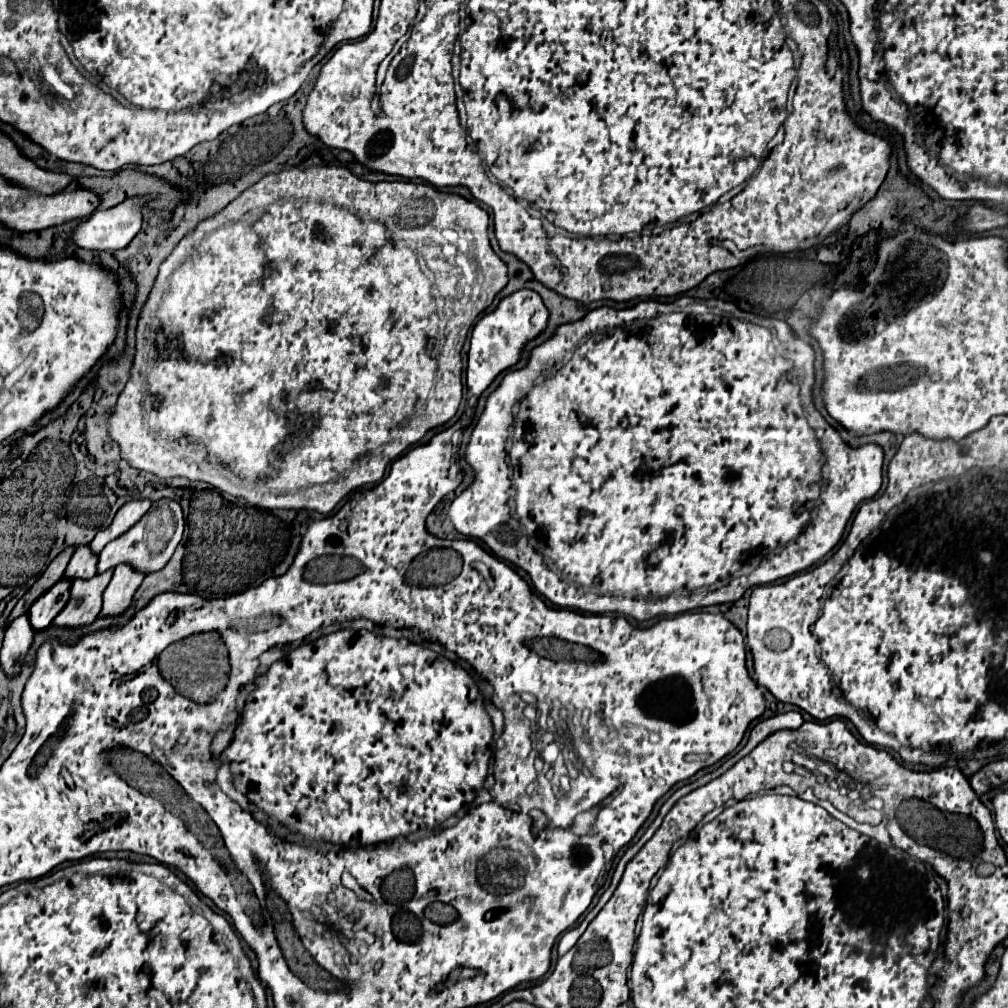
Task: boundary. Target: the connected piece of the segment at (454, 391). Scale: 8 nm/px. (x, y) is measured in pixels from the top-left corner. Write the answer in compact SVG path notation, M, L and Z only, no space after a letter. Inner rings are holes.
M292 166L278 174L268 174L266 178L262 178L260 182L244 190L222 212L204 220L194 230L196 236L194 234L186 236L174 248L168 260L160 266L156 288L152 290L142 316L139 316L136 329L136 353L130 372L130 382L126 390L120 394L118 404L108 420L110 436L120 444L122 458L126 458L134 468L152 472L160 478L186 476L192 481L201 481L220 493L244 498L250 506L265 510L307 509L328 514L344 496L350 494L349 492L355 491L362 484L378 483L393 460L403 455L402 453L412 447L412 444L420 442L430 428L436 428L448 422L458 410L458 404L462 400L462 358L460 358L462 344L466 340L470 326L476 322L478 314L492 304L494 296L508 282L506 264L496 256L496 252L490 246L488 222L490 222L488 212L482 210L476 202L470 202L460 194L440 192L432 184L424 184L424 182L410 182L410 180L366 182L356 178L344 166L310 168L310 170L298 170L296 166ZM142 390L144 390L144 414L140 406Z

